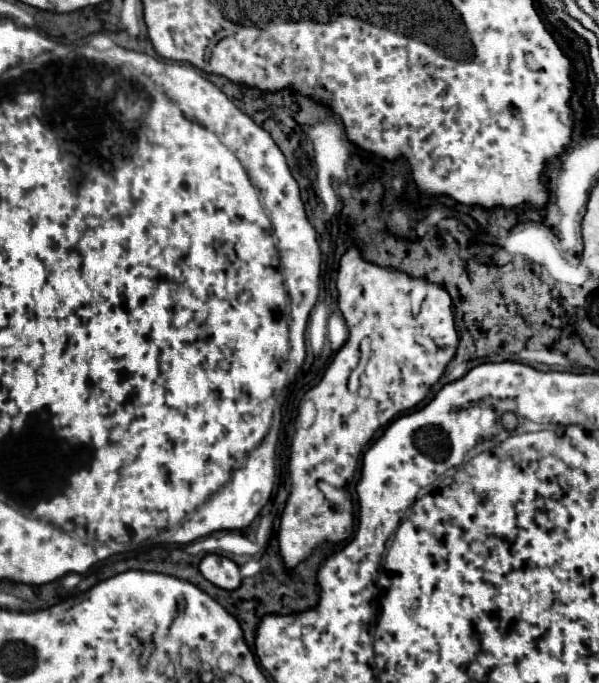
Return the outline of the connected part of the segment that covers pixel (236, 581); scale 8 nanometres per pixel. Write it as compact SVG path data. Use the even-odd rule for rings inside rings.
M206 555L202 561L200 561L200 571L202 575L214 583L216 587L222 587L222 589L238 589L240 587L240 571L238 571L238 565L224 557L224 555Z

